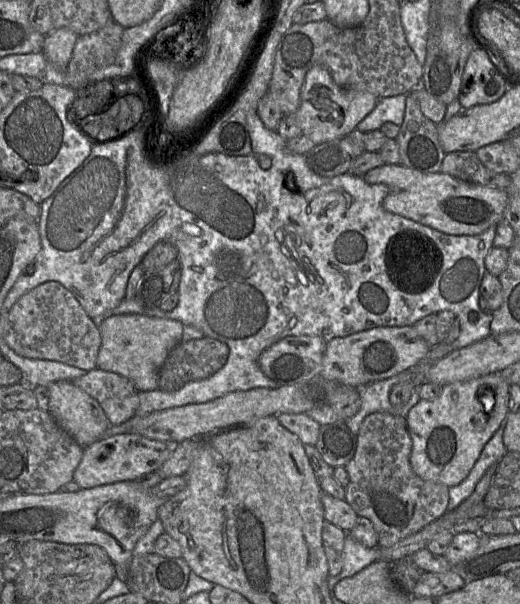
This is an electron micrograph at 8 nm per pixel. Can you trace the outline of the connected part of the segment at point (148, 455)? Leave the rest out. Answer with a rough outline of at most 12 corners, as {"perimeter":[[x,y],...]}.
{"perimeter":[[135,433],[84,448],[73,474],[81,489],[137,481],[173,445]]}

